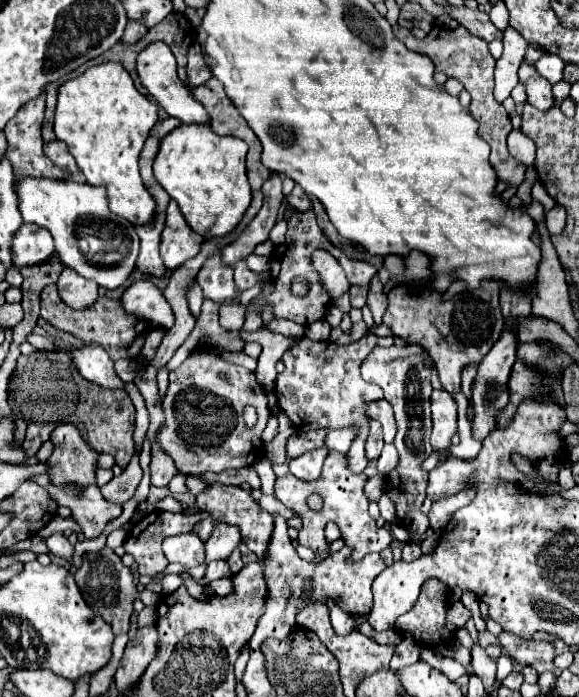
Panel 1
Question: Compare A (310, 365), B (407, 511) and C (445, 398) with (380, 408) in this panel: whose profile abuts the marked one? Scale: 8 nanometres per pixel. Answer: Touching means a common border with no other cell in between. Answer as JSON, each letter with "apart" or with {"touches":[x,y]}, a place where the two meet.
{"A":{"touches":[368,404]},"B":{"touches":[394,418]},"C":"apart"}

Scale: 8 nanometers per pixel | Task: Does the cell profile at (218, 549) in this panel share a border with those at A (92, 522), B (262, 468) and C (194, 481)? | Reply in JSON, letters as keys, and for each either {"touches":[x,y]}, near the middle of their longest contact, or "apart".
{"A":"apart","B":"apart","C":"apart"}

